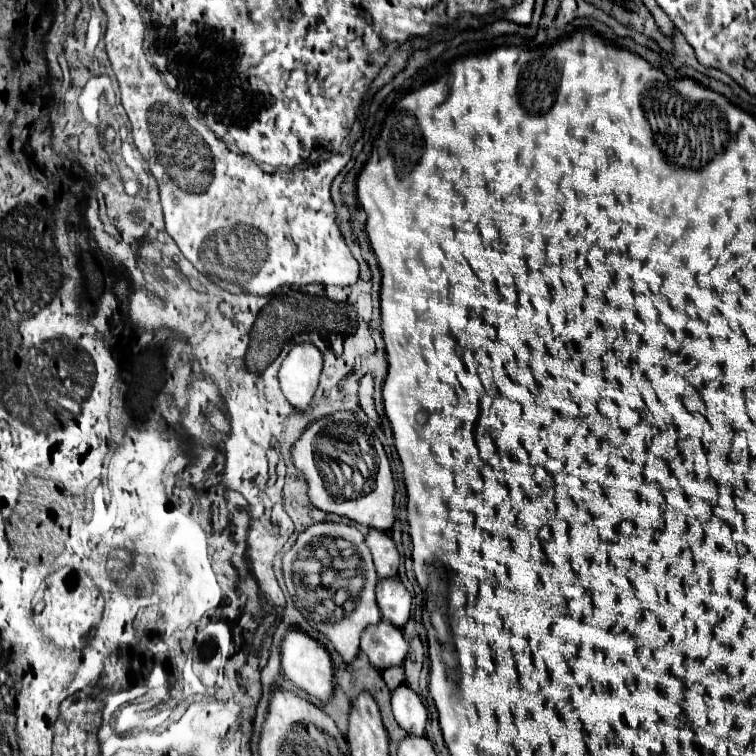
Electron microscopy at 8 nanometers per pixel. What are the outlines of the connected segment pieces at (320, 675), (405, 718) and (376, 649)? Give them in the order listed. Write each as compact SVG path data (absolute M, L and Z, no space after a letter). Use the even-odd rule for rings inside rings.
M291 628L285 632L285 638L281 642L281 668L283 674L301 690L305 690L309 696L327 702L333 694L333 662L323 644L319 644L315 638L305 634L299 628Z
M401 684L391 692L391 706L393 706L395 720L403 730L407 730L407 734L413 736L425 734L427 708L407 684Z
M381 620L375 626L367 626L361 634L361 652L369 656L369 662L377 670L387 666L399 666L407 654L407 642L397 626Z

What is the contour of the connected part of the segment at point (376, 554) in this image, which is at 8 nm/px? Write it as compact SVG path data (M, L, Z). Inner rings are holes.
M369 528L367 546L369 546L371 554L373 554L377 576L379 578L397 576L399 552L395 548L395 542L389 538L389 534L383 532L383 530L377 530L377 528Z

